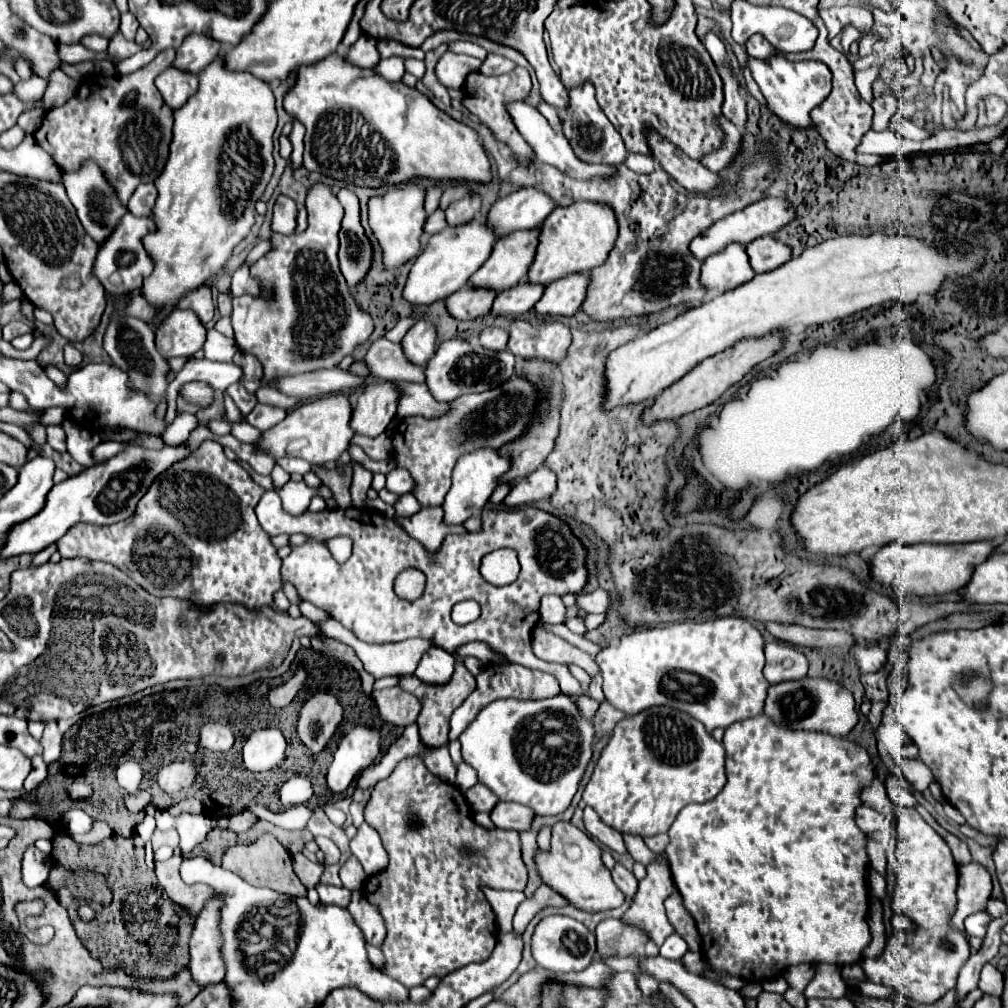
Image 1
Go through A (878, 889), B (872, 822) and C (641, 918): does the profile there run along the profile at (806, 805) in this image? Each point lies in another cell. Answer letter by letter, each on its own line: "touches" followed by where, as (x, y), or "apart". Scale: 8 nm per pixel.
A: touches (868, 884)
B: touches (856, 822)
C: touches (670, 873)

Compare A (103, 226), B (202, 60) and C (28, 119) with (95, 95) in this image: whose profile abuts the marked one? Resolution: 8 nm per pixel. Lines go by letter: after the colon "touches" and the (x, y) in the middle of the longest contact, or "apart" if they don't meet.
A: touches (103, 176)
B: touches (173, 59)
C: touches (41, 122)

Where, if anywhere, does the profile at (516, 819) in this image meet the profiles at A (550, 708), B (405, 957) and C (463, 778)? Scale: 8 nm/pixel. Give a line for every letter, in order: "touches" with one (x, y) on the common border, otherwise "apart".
A: touches (520, 803)
B: touches (507, 828)
C: apart

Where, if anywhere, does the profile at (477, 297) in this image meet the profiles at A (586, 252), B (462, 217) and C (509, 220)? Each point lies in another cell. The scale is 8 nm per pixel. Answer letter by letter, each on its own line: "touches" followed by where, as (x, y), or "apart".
A: apart
B: apart
C: apart

